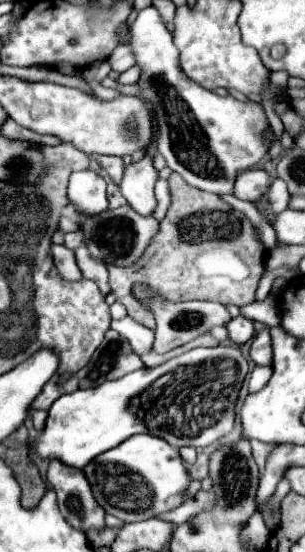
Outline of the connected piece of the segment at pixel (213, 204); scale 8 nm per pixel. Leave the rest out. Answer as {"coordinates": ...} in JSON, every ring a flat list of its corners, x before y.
{"coordinates":[[171,173,169,189,171,207,159,223,159,231,149,241,145,253,129,267,107,265,111,293,125,305,131,319,149,329,155,329,155,317,153,311,133,295,133,285,137,283,147,285,151,291,173,303,203,299,241,307,255,299,255,289,263,275,265,247,257,239,251,221,241,211,235,211,215,193,187,185,179,173]]}

